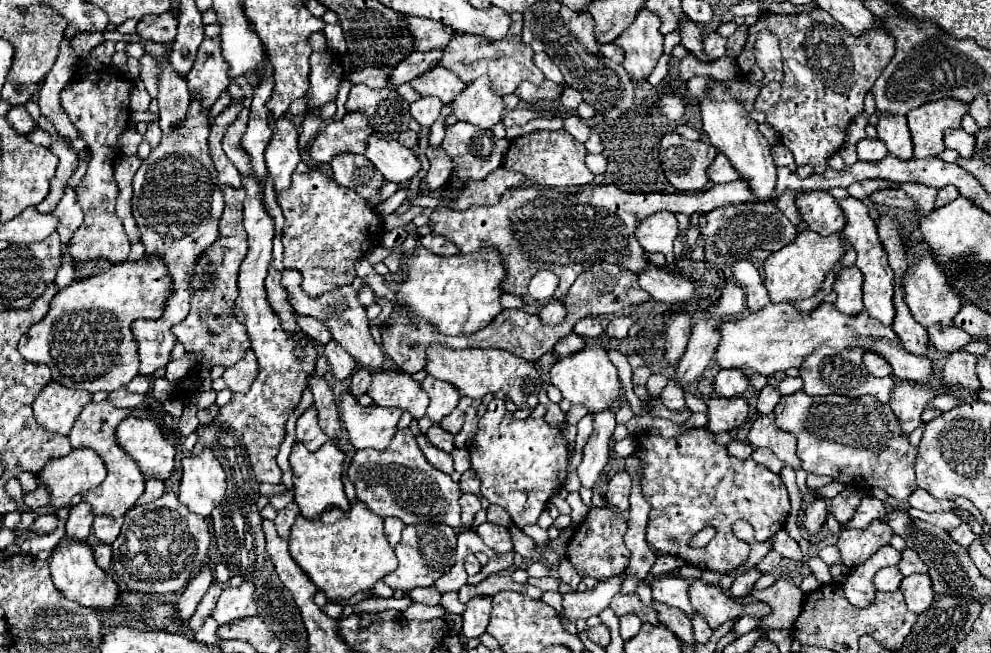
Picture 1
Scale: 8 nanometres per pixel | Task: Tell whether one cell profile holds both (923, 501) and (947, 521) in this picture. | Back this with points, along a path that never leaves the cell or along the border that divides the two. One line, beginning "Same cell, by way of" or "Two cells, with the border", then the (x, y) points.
Two cells, with the border (908, 507), (923, 510), (924, 512), (929, 513), (941, 511), (956, 512)

